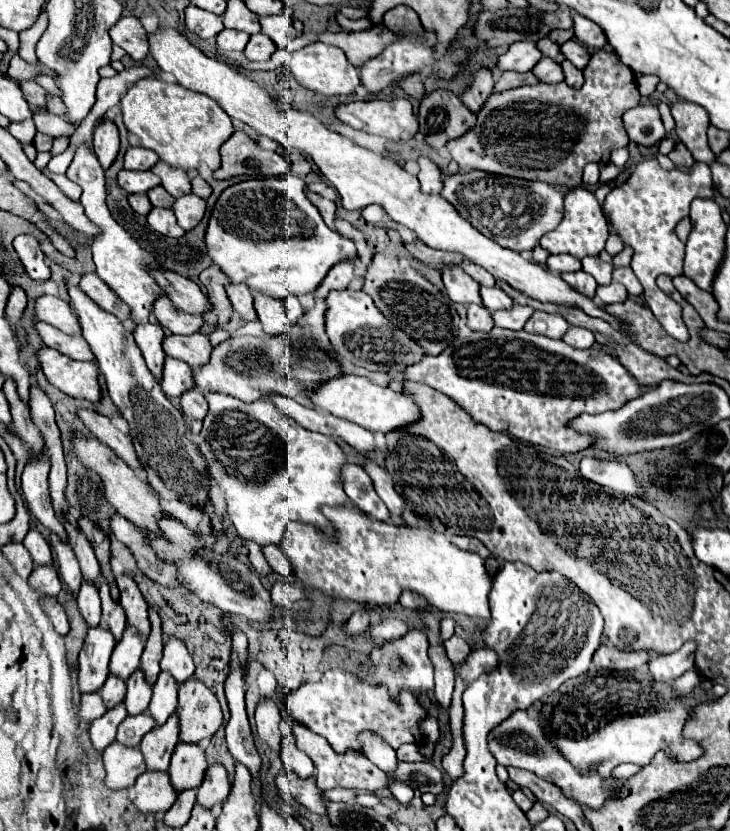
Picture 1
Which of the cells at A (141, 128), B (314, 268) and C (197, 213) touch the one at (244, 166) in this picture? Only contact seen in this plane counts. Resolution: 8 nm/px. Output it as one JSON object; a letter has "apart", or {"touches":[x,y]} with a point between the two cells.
{"A":{"touches":[220,149]},"B":{"touches":[272,176]},"C":"apart"}

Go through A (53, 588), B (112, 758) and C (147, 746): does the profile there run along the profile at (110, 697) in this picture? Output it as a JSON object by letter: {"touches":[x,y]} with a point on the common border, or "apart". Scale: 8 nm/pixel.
{"A":"apart","B":"apart","C":"apart"}

